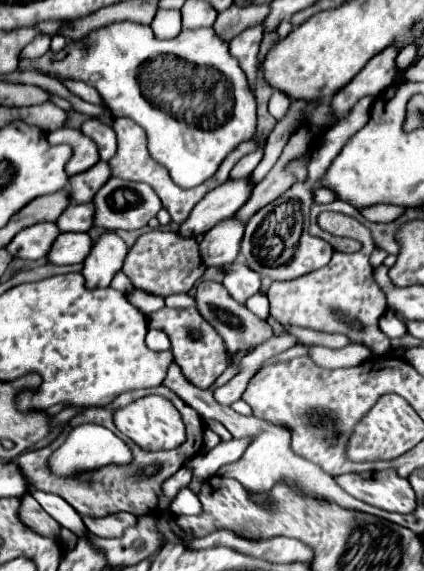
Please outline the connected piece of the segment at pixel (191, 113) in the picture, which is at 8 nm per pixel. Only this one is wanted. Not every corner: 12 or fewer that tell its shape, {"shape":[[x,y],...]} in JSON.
{"shape":[[116,22],[20,70],[80,78],[180,188],[256,134],[212,28]]}

